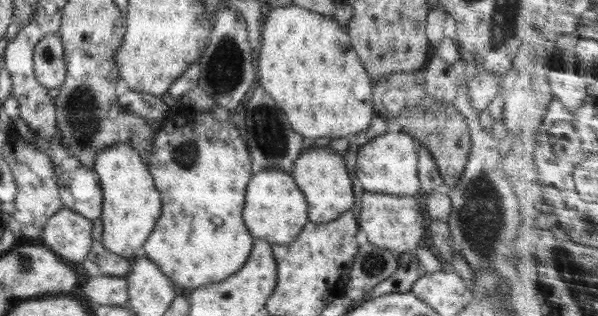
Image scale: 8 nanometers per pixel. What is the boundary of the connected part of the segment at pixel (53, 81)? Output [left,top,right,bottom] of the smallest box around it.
[33,32,67,89]

